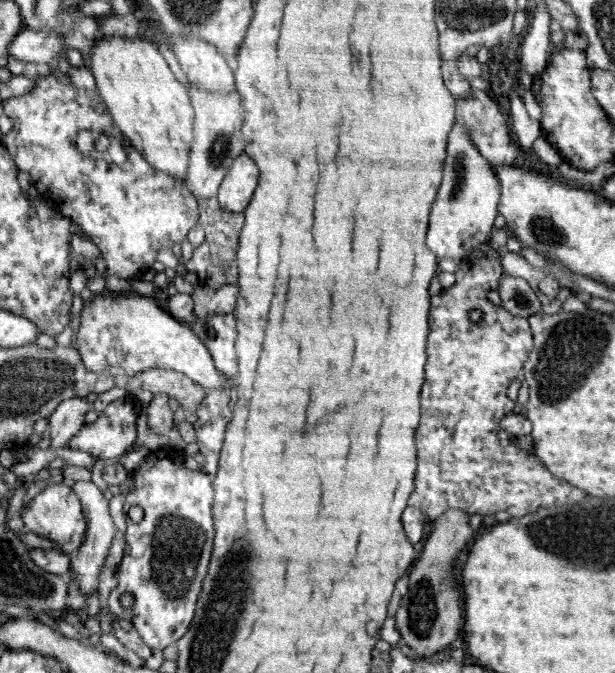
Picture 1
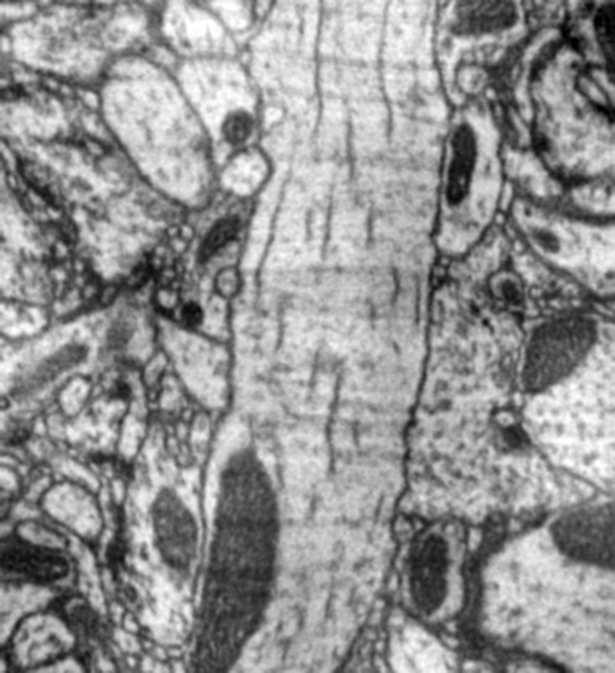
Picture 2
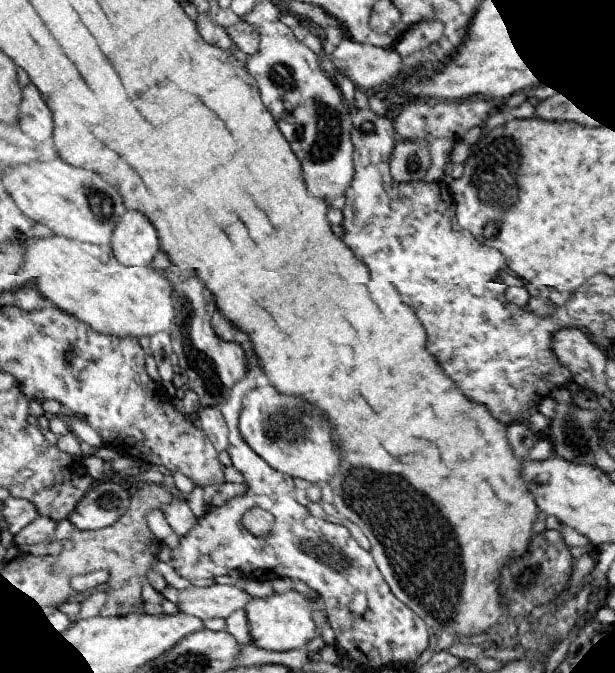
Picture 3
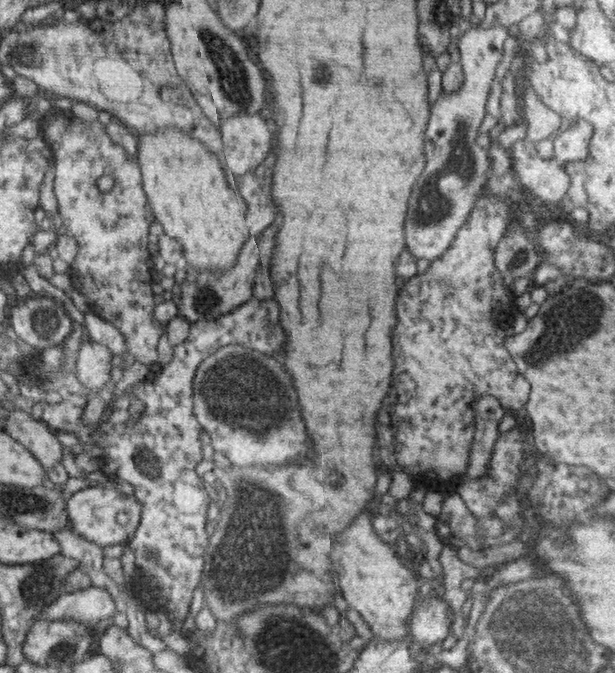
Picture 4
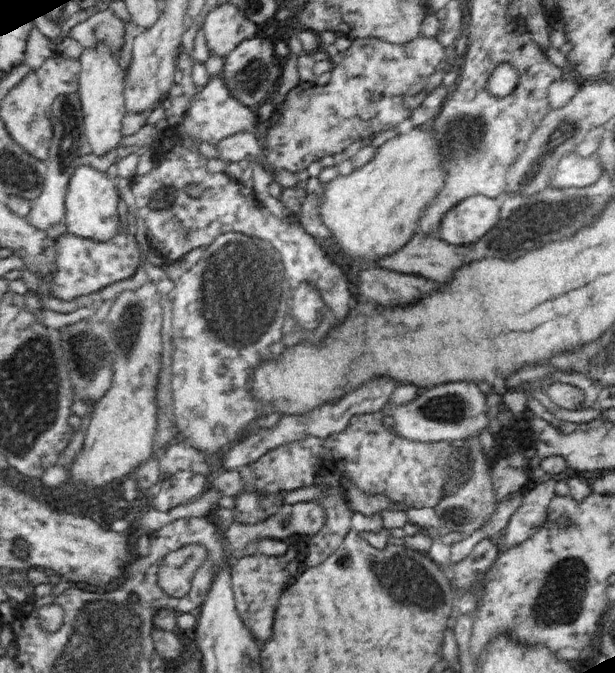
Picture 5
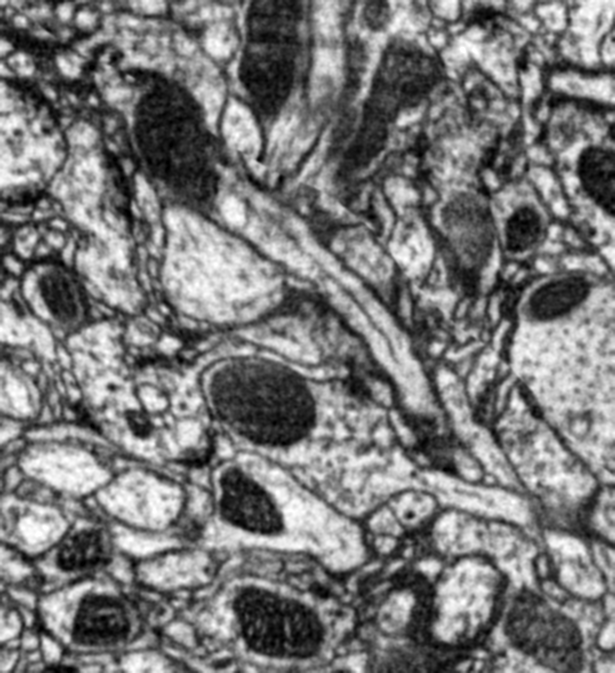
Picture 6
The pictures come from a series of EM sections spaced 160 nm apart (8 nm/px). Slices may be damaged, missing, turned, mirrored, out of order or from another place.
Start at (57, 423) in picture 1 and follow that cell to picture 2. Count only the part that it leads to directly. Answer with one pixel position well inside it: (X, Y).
(77, 391)

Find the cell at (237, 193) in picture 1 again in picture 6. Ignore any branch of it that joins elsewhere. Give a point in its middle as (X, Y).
(238, 123)

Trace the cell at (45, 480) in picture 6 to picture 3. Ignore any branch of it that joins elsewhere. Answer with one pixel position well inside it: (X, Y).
(108, 645)

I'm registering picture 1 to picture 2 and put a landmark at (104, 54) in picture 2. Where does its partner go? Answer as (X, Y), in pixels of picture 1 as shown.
(116, 54)

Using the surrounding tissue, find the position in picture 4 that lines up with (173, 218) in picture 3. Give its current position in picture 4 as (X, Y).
(286, 164)

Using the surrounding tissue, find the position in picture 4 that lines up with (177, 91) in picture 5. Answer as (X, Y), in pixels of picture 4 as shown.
(35, 389)

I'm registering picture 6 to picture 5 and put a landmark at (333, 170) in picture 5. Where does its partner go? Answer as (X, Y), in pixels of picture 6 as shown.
(161, 278)

